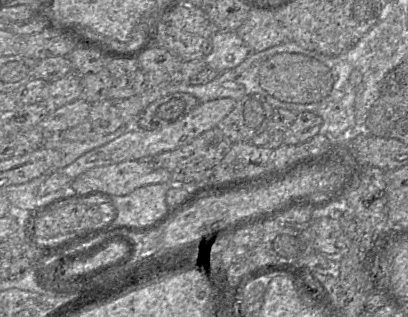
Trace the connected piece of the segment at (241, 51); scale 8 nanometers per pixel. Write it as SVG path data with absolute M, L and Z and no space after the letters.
M215 31L211 50L204 58L207 67L221 73L243 62L250 54L250 48L236 31Z

